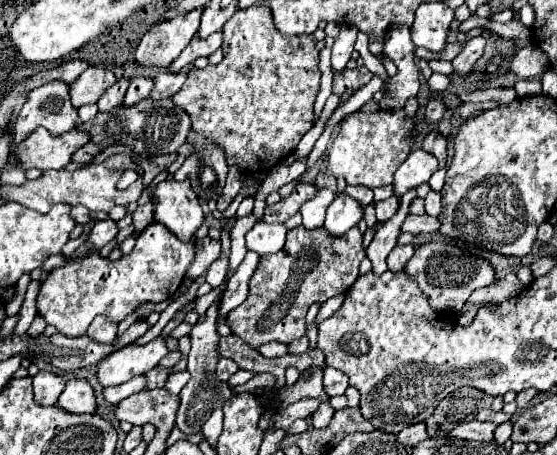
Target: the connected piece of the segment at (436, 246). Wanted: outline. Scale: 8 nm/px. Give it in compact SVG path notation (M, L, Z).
M435 240L419 246L413 258L407 262L405 272L409 272L409 276L417 280L421 290L425 290L429 302L433 302L433 308L441 312L459 312L473 290L489 286L495 280L495 270L489 260L473 256L457 248L455 244L443 240Z

